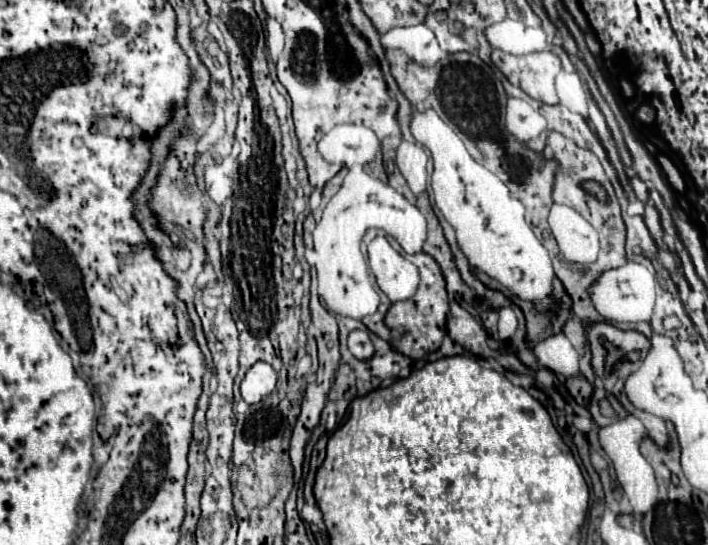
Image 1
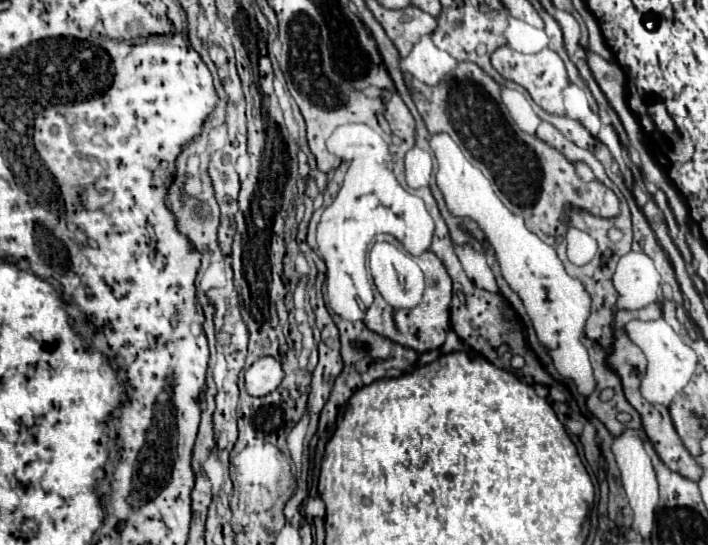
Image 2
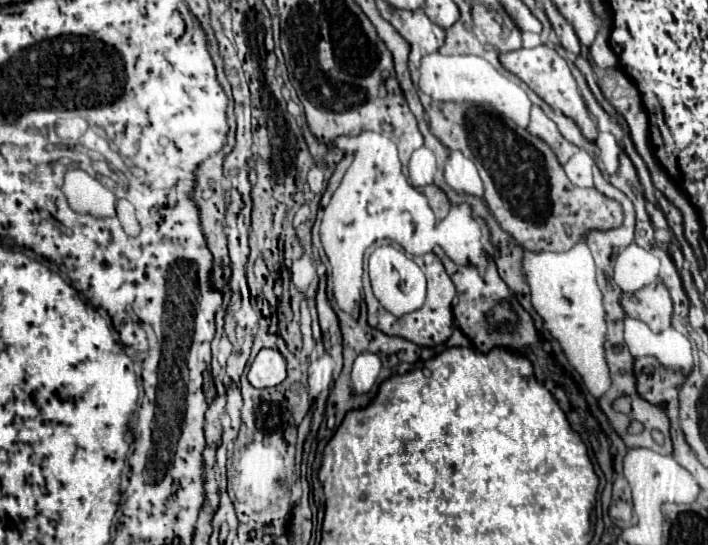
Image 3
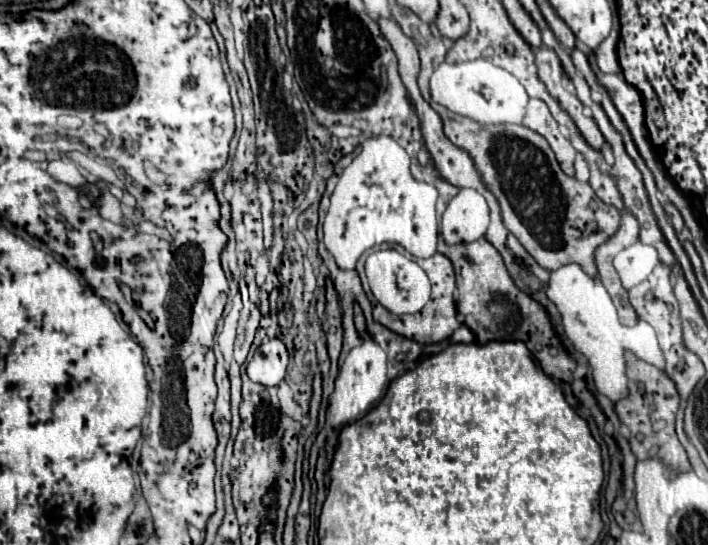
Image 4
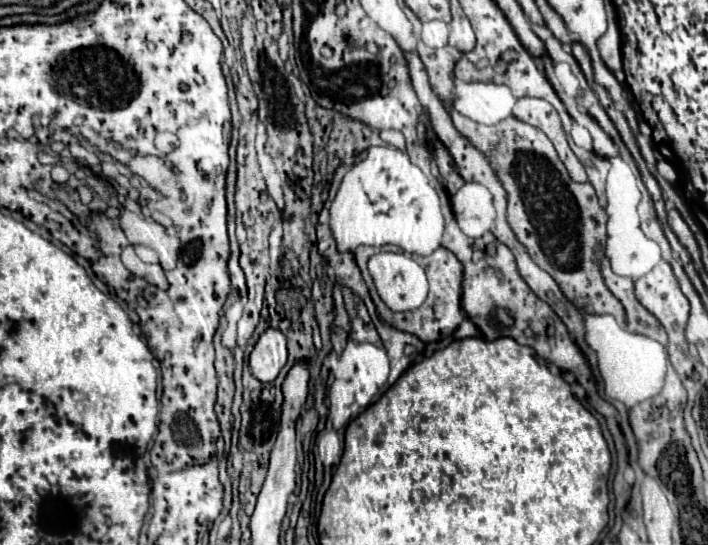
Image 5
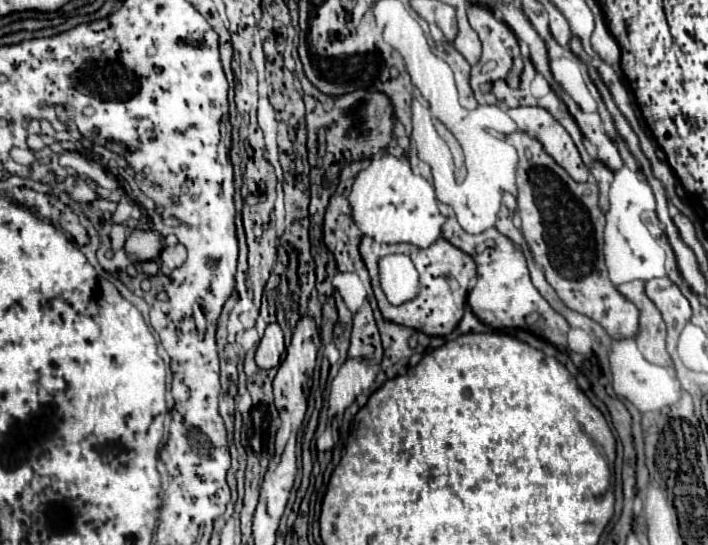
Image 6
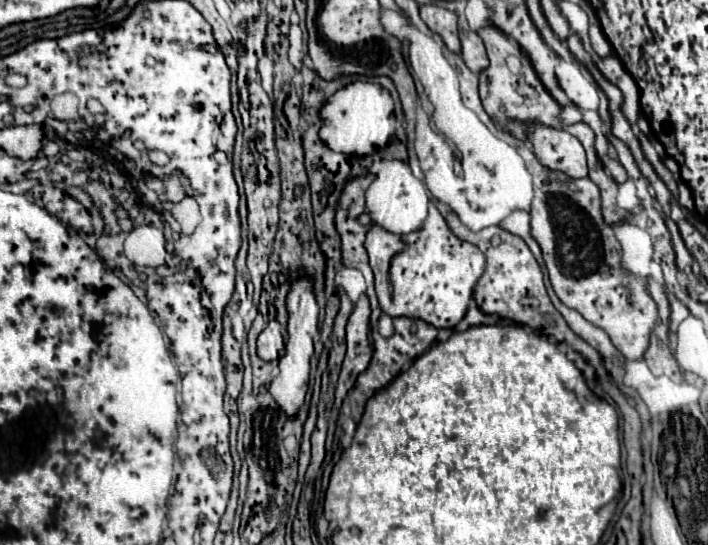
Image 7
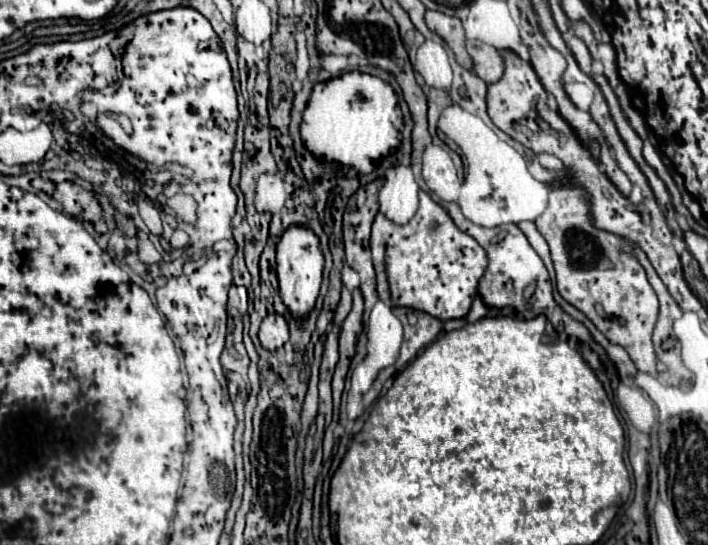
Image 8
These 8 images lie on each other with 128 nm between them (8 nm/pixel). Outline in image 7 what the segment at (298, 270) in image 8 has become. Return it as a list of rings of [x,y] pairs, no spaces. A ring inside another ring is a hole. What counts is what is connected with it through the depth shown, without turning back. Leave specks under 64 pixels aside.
[[[302,278],[298,280],[286,300],[288,306],[288,342],[286,342],[286,354],[280,358],[280,372],[270,384],[270,394],[276,400],[276,404],[282,408],[282,412],[294,420],[298,410],[304,404],[304,396],[308,390],[308,378],[310,378],[310,358],[314,354],[314,340],[312,332],[318,334],[318,304],[312,294],[312,282]]]

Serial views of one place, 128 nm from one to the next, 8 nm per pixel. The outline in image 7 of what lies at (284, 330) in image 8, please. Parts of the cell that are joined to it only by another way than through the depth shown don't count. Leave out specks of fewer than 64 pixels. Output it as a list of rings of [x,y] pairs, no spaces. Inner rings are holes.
[[[270,320],[268,326],[258,336],[258,356],[266,362],[278,360],[284,348],[284,338],[280,332],[280,324],[276,320]]]

